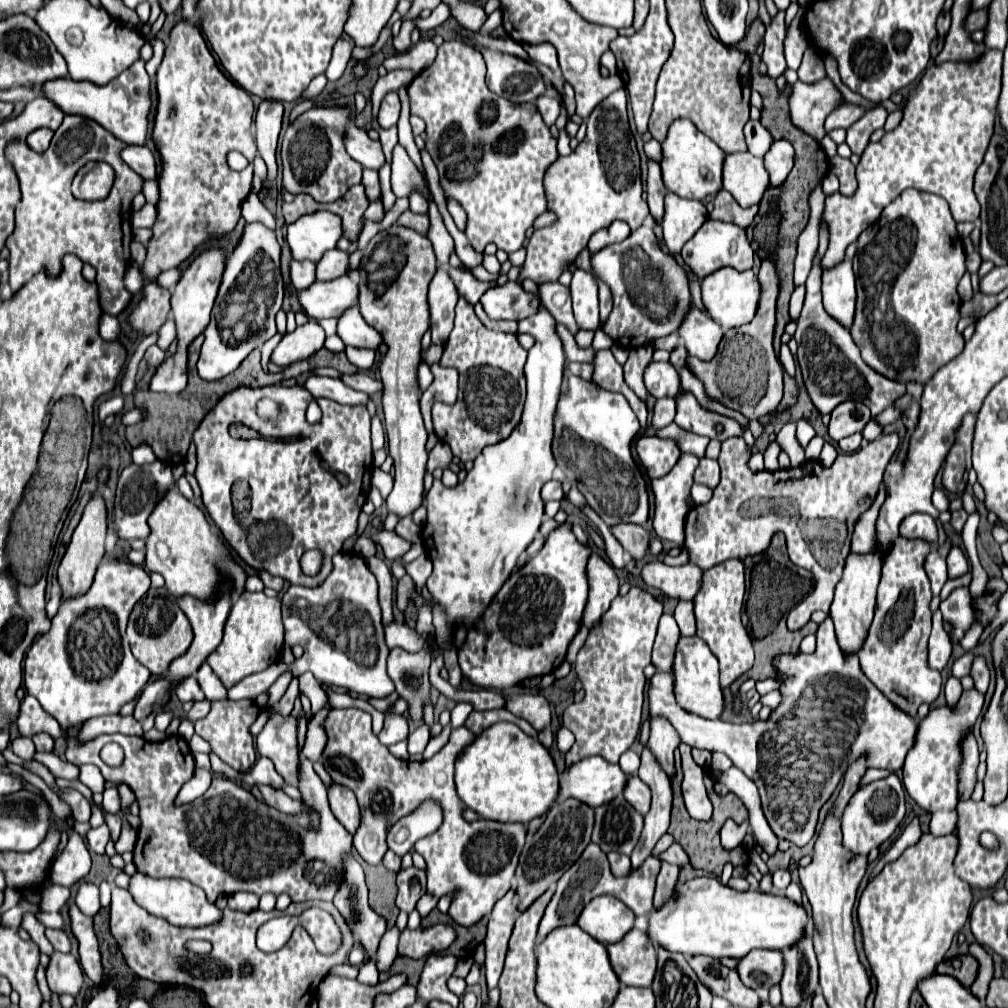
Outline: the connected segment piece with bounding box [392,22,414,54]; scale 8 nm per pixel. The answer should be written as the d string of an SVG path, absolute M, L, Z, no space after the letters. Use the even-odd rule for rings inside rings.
M406 22L406 24L402 26L402 30L400 30L400 34L392 38L392 46L394 46L394 50L396 50L398 54L406 52L406 48L412 46L412 44L410 44L410 32L412 32L412 30L414 30L414 24L412 24L412 22Z

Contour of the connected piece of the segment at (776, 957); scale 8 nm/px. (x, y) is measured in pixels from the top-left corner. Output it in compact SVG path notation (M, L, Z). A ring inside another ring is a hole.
M754 950L738 960L736 972L740 980L756 990L762 998L782 980L782 954L778 950Z

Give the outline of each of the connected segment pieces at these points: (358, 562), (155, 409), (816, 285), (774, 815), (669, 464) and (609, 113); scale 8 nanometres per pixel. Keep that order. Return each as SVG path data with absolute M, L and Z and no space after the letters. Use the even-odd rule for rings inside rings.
M354 552L336 554L332 558L332 572L320 586L288 586L282 592L280 602L284 642L290 646L300 644L304 654L292 664L276 662L254 676L246 676L246 680L240 680L228 690L228 700L254 700L258 694L268 690L280 674L286 672L294 678L304 672L312 672L318 682L348 688L356 694L368 694L372 698L386 698L394 692L394 682L386 674L388 646L384 644L378 584L362 556Z
M202 336L190 344L190 360L188 360L188 368L190 368L190 384L186 386L184 392L180 392L178 396L166 396L166 394L154 394L150 390L142 390L142 392L136 392L134 394L134 406L136 408L144 408L146 406L146 416L134 424L134 426L128 426L126 428L126 440L130 442L132 448L140 446L140 444L148 444L156 458L162 460L164 464L168 466L176 466L176 464L182 464L184 458L186 458L186 450L188 450L188 444L192 440L192 434L194 430L198 428L198 424L204 420L204 416L218 404L218 400L232 392L234 388L240 388L240 386L254 386L254 388L260 388L260 386L272 386L272 384L280 384L282 378L296 378L300 376L302 372L308 372L308 364L292 364L290 368L286 368L282 374L266 374L260 366L260 350L254 350L238 368L236 372L220 378L220 380L214 380L214 382L206 382L198 376L196 372L196 360L198 360L198 354L200 354L200 340Z
M818 258L814 260L814 268L806 280L806 300L802 314L798 318L796 328L796 342L798 342L798 364L802 368L804 384L808 388L808 394L814 402L814 406L820 410L820 414L830 414L836 404L842 400L862 400L866 406L870 406L872 416L878 416L880 410L886 406L892 406L898 396L906 392L902 382L890 380L878 372L874 372L860 356L858 346L852 342L850 332L838 324L824 308L822 308L822 292L820 292L820 272Z
M826 616L826 620L816 630L816 650L812 654L798 652L780 655L772 660L772 666L774 670L777 669L776 676L772 678L774 678L774 688L782 694L782 702L776 710L772 710L766 722L758 720L748 724L730 724L730 722L706 720L682 712L682 708L678 708L678 702L674 700L672 676L668 672L656 672L648 682L650 718L664 716L674 726L680 740L688 746L706 748L710 752L724 752L736 768L740 768L752 782L756 782L762 796L762 808L768 816L772 832L778 838L784 838L796 846L806 846L816 832L820 808L832 796L832 792L836 790L838 782L842 780L850 764L864 758L866 768L886 768L890 772L898 772L902 768L902 760L906 758L906 752L910 750L910 744L914 744L914 730L918 728L918 720L894 708L880 694L880 690L860 670L856 654L846 656L840 650L830 616ZM802 698L806 700L806 710L794 710L794 704Z
M640 436L634 440L634 450L638 466L648 478L656 478L656 474L668 474L682 454L674 438Z
M618 90L612 92L610 96L606 96L588 116L588 130L586 130L586 138L576 146L576 150L566 156L566 158L558 158L544 174L544 190L546 190L546 202L548 202L548 212L556 214L556 222L552 226L546 228L538 228L534 230L534 234L528 240L526 246L526 260L520 268L520 276L518 276L518 284L522 284L522 280L532 278L536 284L544 284L544 282L556 282L558 276L566 270L566 266L570 262L574 262L574 258L578 256L578 252L582 248L586 248L590 236L594 232L598 232L600 228L610 226L610 222L614 220L624 220L628 222L628 226L634 230L638 226L642 226L644 218L648 218L648 208L646 208L646 200L642 198L642 182L640 182L640 156L634 144L634 138L630 134L628 128L628 116L626 116L626 92Z

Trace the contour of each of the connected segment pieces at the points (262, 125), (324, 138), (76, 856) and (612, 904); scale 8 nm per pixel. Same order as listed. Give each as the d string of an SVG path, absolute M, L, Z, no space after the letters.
M274 100L262 102L256 112L256 146L258 154L264 158L268 168L268 176L262 182L262 186L266 188L276 178L276 146L280 128L282 128L282 104Z
M310 108L300 114L286 130L282 144L282 166L284 166L284 188L292 194L310 194L318 202L338 200L348 192L350 186L362 180L362 168L348 168L342 164L342 108Z
M70 832L68 844L62 854L52 864L52 882L62 886L72 886L78 880L84 880L90 872L90 854L84 844L84 838L78 832Z
M596 896L580 912L576 924L594 940L612 944L634 926L634 912L614 896Z

